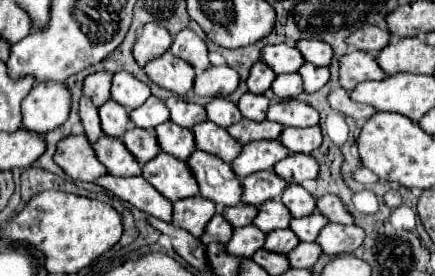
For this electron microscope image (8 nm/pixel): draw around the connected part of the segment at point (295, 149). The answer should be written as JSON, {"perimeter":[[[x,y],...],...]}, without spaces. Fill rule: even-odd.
{"perimeter":[[[286,127],[282,131],[282,139],[280,141],[292,153],[312,153],[316,147],[322,145],[322,133],[320,133],[320,127],[312,127],[312,129]]]}

